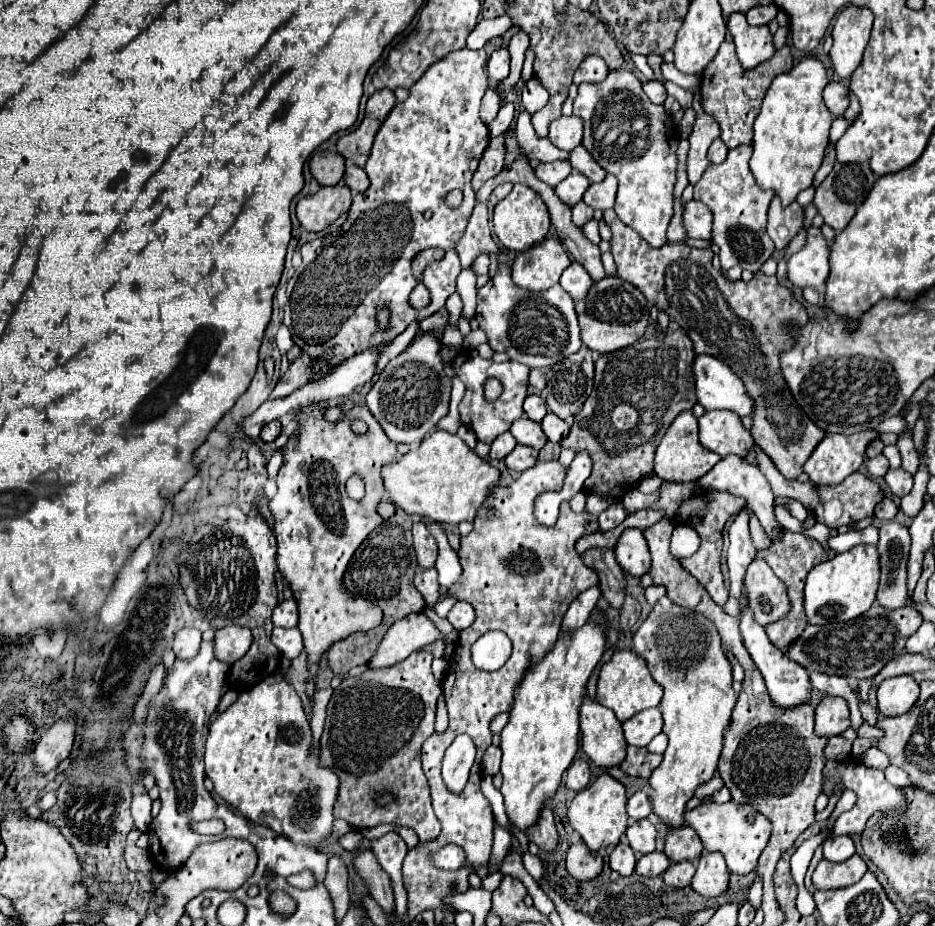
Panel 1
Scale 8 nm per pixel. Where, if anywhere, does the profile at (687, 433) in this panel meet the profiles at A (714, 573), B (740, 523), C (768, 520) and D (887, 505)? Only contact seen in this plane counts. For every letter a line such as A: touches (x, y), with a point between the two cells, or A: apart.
A: touches (681, 482)
B: apart
C: touches (707, 471)
D: apart

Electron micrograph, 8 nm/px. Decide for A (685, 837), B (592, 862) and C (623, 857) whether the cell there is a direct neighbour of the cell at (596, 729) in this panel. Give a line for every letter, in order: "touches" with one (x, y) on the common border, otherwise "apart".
A: apart
B: apart
C: apart

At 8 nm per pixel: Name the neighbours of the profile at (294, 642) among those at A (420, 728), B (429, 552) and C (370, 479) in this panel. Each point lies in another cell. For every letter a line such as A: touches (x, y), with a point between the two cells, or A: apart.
A: apart
B: apart
C: touches (301, 636)

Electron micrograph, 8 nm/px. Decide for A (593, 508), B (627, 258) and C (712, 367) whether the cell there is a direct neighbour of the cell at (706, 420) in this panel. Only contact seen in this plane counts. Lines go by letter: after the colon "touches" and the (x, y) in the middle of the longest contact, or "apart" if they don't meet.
A: apart
B: touches (751, 436)
C: touches (725, 409)

